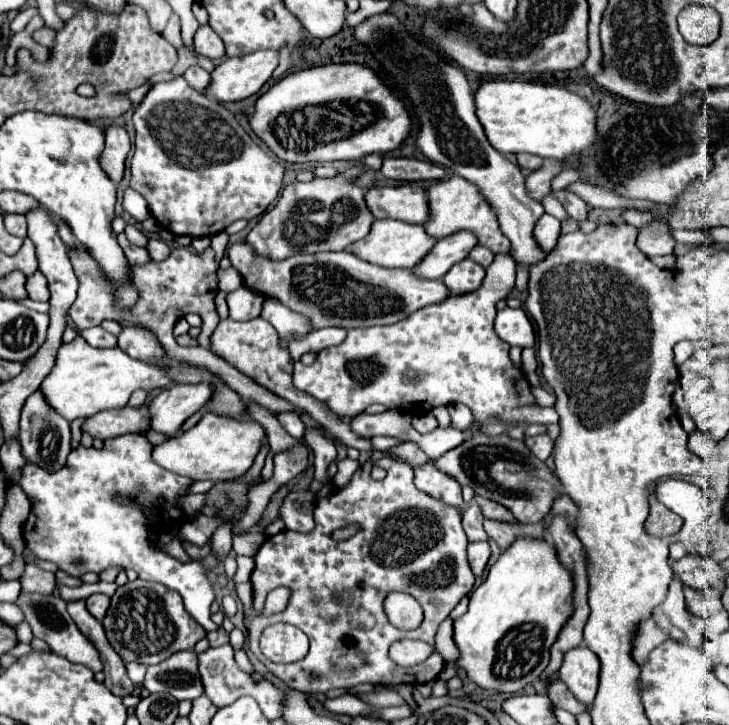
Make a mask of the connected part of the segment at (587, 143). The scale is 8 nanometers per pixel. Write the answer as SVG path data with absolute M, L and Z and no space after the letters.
M497 79L475 89L473 101L485 137L499 153L531 153L545 161L561 161L566 168L569 155L577 155L581 149L591 147L597 137L595 113L587 99L557 85Z

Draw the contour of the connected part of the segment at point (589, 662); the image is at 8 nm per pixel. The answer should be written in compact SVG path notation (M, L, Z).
M579 645L565 653L563 665L559 669L559 679L571 689L571 693L581 703L589 707L597 695L599 669L599 657L593 651L589 651L589 647Z

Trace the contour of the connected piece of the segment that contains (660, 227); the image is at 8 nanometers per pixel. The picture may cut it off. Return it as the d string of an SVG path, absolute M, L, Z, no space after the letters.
M655 221L649 227L639 231L637 247L647 257L653 257L653 255L673 255L675 239L669 235L669 227L665 223Z

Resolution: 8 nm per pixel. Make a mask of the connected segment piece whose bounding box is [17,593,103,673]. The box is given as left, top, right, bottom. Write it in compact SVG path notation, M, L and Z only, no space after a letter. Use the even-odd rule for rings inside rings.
M21 593L19 599L17 599L17 605L23 609L25 613L25 621L31 625L33 629L33 635L43 639L51 649L53 653L69 659L71 663L79 663L79 665L85 665L89 667L93 673L103 670L103 664L99 661L99 653L97 649L91 645L89 639L83 637L83 633L77 629L77 625L73 623L73 619L69 617L67 609L65 609L65 601L61 597L55 597L55 595L49 595L49 597L41 597L39 593Z

